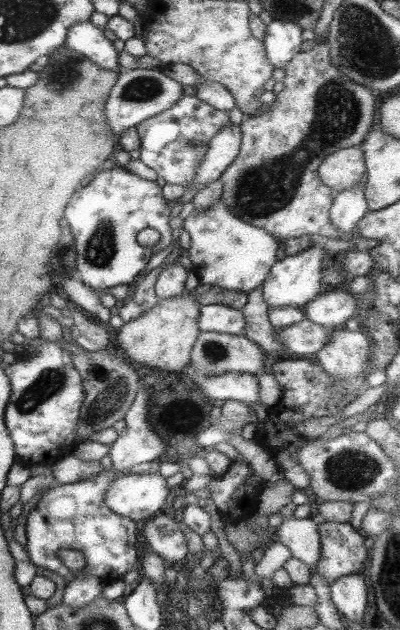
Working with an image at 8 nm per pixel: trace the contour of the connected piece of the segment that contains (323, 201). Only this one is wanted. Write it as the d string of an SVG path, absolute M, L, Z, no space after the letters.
M323 41L317 42L314 50L298 51L284 65L284 88L275 94L274 102L258 116L243 118L240 127L238 155L219 177L221 183L220 200L228 211L244 223L270 233L280 239L296 238L302 234L319 234L334 239L350 240L352 236L334 230L329 222L329 209L334 192L328 189L317 176L319 164L330 153L357 147L368 134L374 116L374 93L370 89L354 83L332 67L326 60L328 48Z

